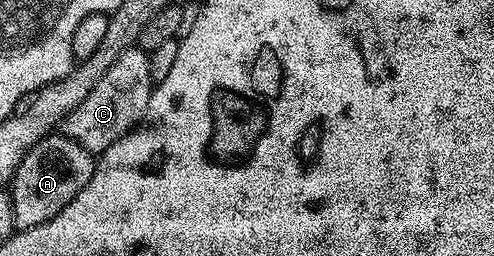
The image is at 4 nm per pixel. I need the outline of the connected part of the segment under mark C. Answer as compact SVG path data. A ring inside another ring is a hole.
M137 46L128 48L102 74L102 82L74 106L67 116L60 121L58 128L65 136L72 140L77 140L88 152L99 154L105 152L118 138L122 138L127 132L139 125L144 118L144 112L148 108L148 103L152 97L154 81L152 78L152 61L149 53L142 51Z

